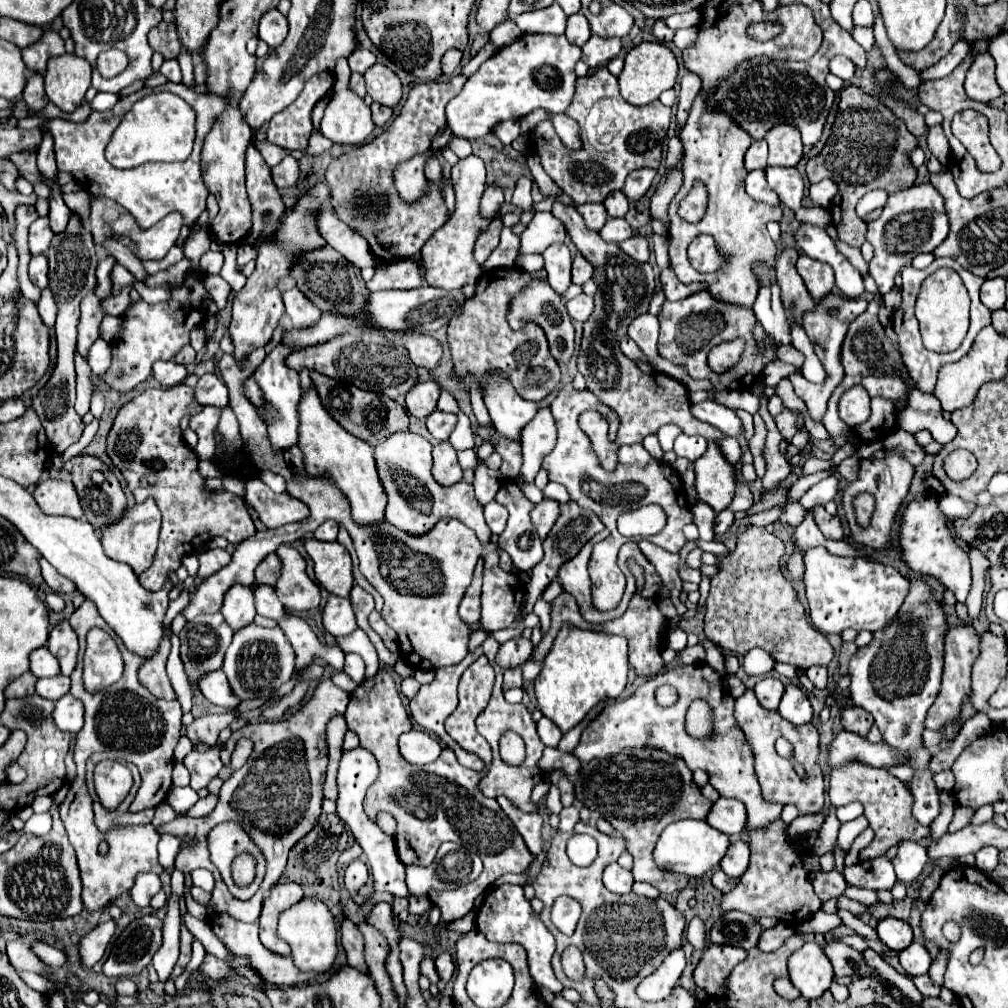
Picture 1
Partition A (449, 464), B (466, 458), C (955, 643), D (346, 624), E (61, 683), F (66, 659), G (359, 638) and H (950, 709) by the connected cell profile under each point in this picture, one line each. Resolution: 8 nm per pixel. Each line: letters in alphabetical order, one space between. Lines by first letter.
A
B
C H
D
E
F
G

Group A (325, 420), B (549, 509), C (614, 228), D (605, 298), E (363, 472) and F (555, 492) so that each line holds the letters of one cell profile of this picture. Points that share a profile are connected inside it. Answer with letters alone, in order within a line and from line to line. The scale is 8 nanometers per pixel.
A E
B
C
D
F

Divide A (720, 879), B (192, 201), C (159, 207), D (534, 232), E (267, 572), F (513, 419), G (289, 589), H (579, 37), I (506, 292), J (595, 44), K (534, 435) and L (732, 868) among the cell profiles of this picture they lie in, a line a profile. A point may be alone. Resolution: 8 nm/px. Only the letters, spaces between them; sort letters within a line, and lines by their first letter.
A
B C
D
E
F
G
H
I
J
K
L

